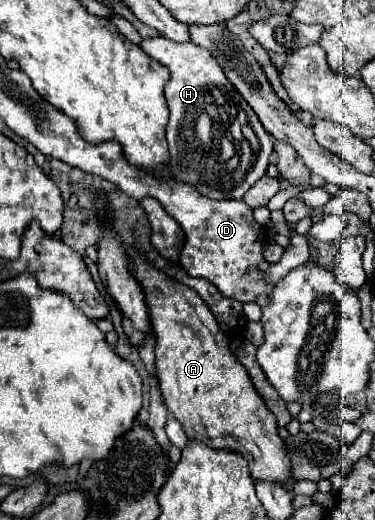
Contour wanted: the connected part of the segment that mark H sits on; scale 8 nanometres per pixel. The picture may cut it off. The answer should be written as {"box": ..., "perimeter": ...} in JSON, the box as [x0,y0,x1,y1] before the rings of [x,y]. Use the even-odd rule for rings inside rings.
{"box":[139,37,273,199],"perimeter":[[[167,37],[143,39],[139,47],[171,71],[171,81],[165,85],[165,99],[171,113],[167,141],[173,179],[197,187],[197,191],[211,199],[241,199],[265,175],[273,153],[273,139],[259,123],[255,111],[251,111],[249,103],[227,81],[219,63],[203,47],[175,43]],[[227,141],[231,141],[233,155],[237,157],[235,165]]]}

